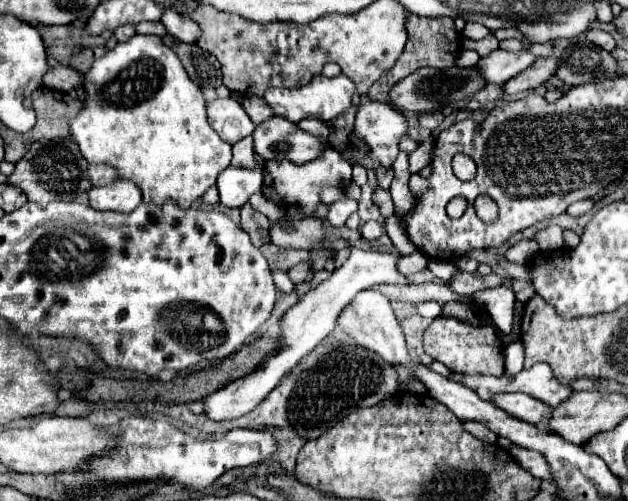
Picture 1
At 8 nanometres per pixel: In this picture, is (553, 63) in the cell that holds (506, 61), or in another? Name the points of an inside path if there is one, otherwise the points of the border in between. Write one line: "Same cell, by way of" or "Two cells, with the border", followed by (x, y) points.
Two cells, with the border (504, 85), (505, 82), (508, 82), (511, 78), (516, 78), (521, 72), (532, 66), (538, 57)

